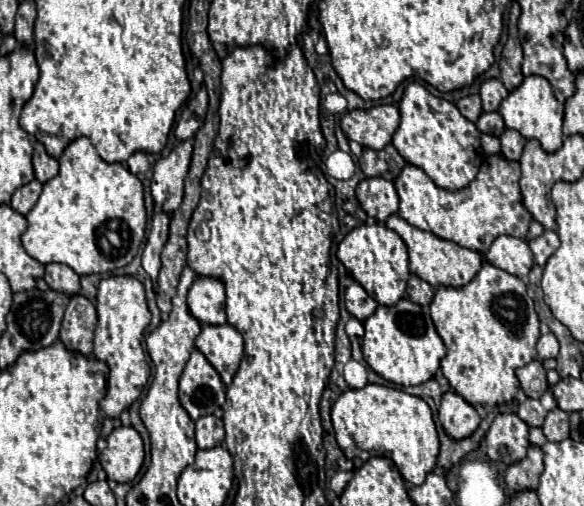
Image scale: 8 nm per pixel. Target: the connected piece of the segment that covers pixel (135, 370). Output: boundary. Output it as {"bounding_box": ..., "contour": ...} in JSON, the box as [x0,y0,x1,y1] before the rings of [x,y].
{"bounding_box":[94,276,150,420],"contour":[[[112,276],[100,282],[98,296],[96,296],[96,310],[98,310],[98,326],[94,332],[94,358],[108,364],[108,392],[100,400],[100,410],[116,420],[120,414],[130,408],[138,396],[142,394],[150,366],[146,362],[142,350],[142,336],[146,326],[150,324],[150,310],[146,306],[144,286],[134,276]]]}

